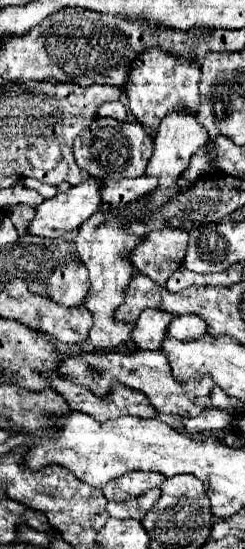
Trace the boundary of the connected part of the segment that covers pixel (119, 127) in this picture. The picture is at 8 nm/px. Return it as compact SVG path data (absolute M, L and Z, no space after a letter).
M97 118L95 124L91 124L91 130L95 132L99 128L111 128L113 132L111 138L97 138L99 134L95 134L91 146L85 146L81 144L81 140L77 140L77 144L73 146L73 156L77 166L89 172L91 176L103 178L103 180L121 180L121 178L141 176L153 154L153 140L143 134L141 126L135 122L129 124L129 122L117 122L113 118Z

